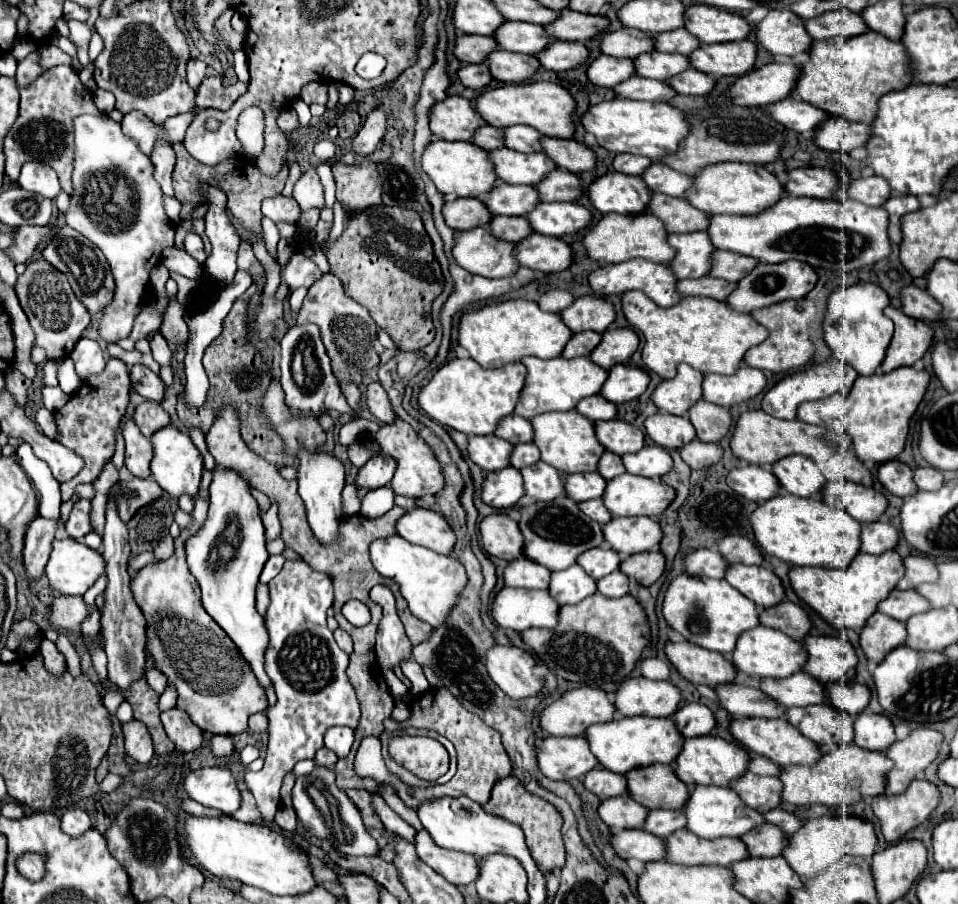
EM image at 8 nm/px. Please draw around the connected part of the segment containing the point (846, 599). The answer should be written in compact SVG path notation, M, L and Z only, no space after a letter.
M896 551L880 555L858 553L846 569L824 569L824 567L792 567L788 577L796 595L816 611L826 623L840 629L862 629L866 619L876 611L876 605L888 597L896 583L904 575L902 557Z

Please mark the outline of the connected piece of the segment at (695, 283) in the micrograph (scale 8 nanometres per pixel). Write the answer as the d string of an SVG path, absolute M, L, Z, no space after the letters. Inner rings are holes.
M700 277L700 279L684 279L676 283L676 291L682 297L688 295L702 295L702 297L712 297L718 301L724 301L732 291L734 291L734 283L722 281L722 279L714 279L714 277Z

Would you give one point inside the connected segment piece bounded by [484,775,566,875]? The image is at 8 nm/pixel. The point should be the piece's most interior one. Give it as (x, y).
(540, 821)

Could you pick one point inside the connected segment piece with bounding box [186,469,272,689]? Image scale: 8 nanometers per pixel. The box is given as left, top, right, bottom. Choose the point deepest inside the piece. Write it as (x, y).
(226, 556)

